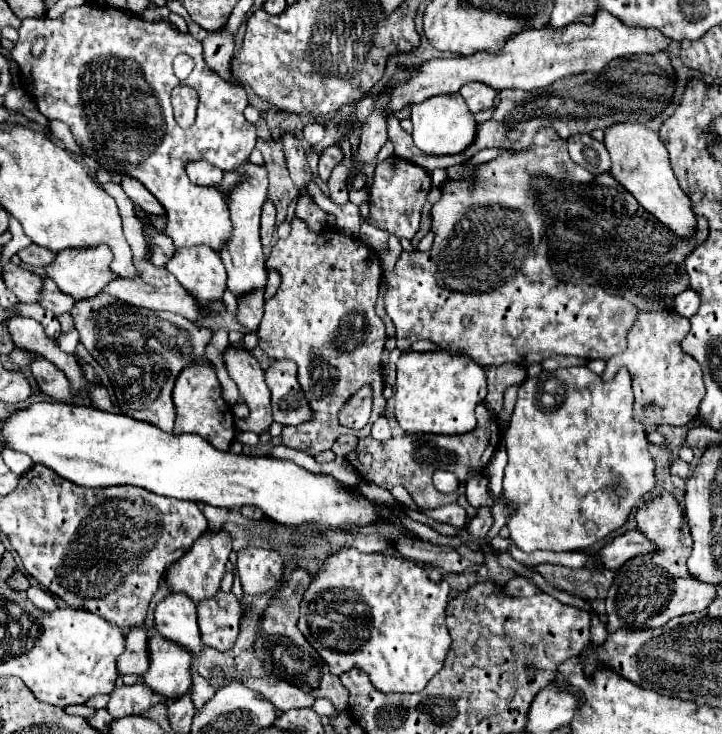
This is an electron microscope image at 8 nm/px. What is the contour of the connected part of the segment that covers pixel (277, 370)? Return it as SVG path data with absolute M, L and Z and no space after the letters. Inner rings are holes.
M273 361L265 371L265 381L271 391L273 421L281 425L299 425L299 405L307 405L295 377L293 361Z

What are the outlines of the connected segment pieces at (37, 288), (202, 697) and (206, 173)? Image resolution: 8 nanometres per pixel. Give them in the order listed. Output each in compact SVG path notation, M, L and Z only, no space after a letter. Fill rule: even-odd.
M15 263L3 265L3 281L21 303L35 303L41 297L41 277L25 271Z
M193 673L193 703L195 705L205 705L209 703L209 697L215 691L211 689L211 685L207 685L207 681L203 681L203 677L197 677L197 673Z
M189 163L187 165L187 175L193 183L205 185L205 187L217 187L223 179L223 171L211 163Z

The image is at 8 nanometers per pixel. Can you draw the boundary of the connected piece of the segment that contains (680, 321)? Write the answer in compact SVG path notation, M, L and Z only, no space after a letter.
M671 309L655 313L639 313L635 327L629 333L629 347L619 357L611 357L603 371L603 379L615 377L625 365L633 379L633 413L643 425L687 425L699 413L703 401L703 377L697 361L683 353L681 341L689 331L689 321L675 315Z

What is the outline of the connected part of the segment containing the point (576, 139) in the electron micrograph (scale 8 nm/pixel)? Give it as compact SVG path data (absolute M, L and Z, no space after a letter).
M573 135L567 139L571 159L593 175L607 173L611 167L607 149L601 141L595 141L591 135Z

